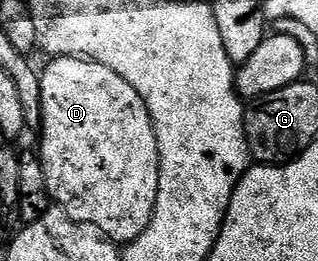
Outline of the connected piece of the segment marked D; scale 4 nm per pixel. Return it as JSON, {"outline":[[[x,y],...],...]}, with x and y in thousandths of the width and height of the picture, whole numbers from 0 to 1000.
{"outline":[[[176,218],[145,241],[129,264],[135,471],[116,582],[164,774],[245,862],[289,862],[355,927],[425,923],[481,839],[500,728],[494,517],[469,425],[443,364],[318,241],[267,218]]]}

